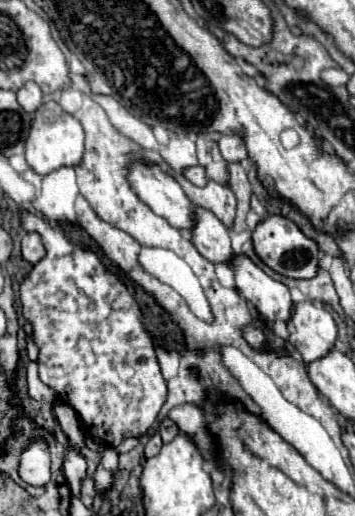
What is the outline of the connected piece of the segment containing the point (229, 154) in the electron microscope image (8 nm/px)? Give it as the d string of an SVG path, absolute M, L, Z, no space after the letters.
M221 136L219 150L221 150L221 156L227 162L241 162L241 160L247 158L245 144L243 144L243 140L239 136Z

